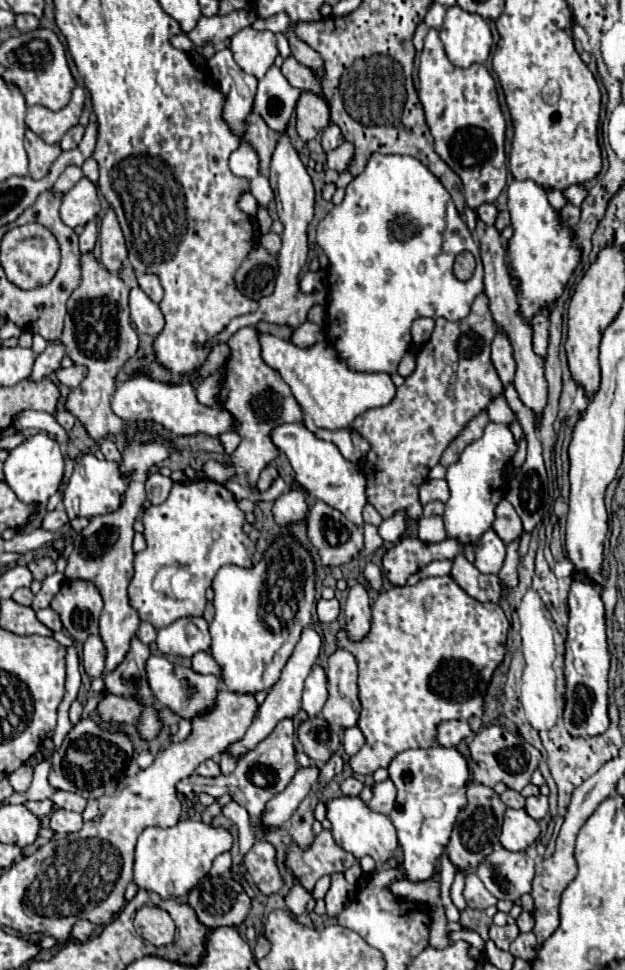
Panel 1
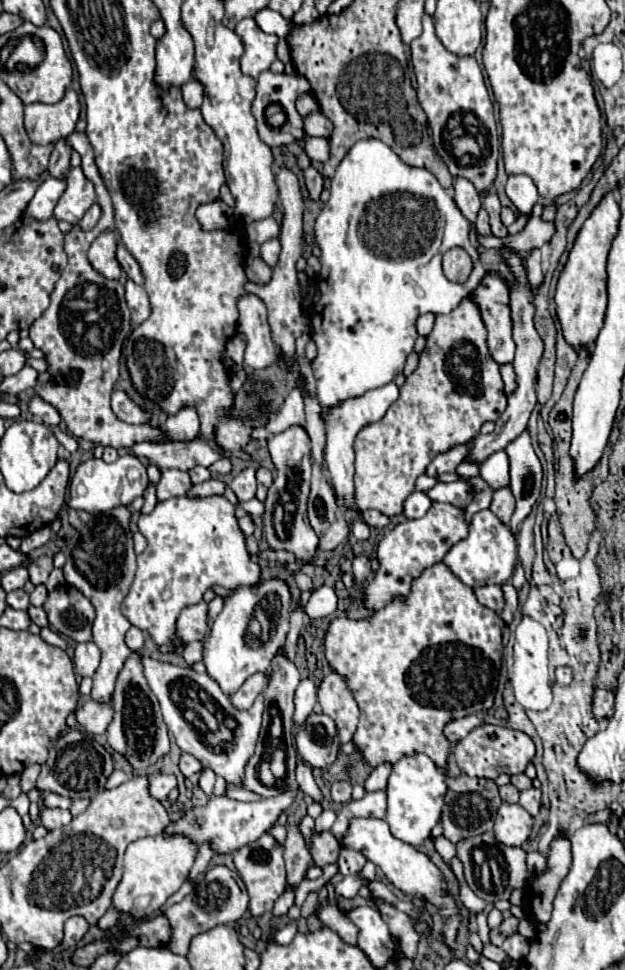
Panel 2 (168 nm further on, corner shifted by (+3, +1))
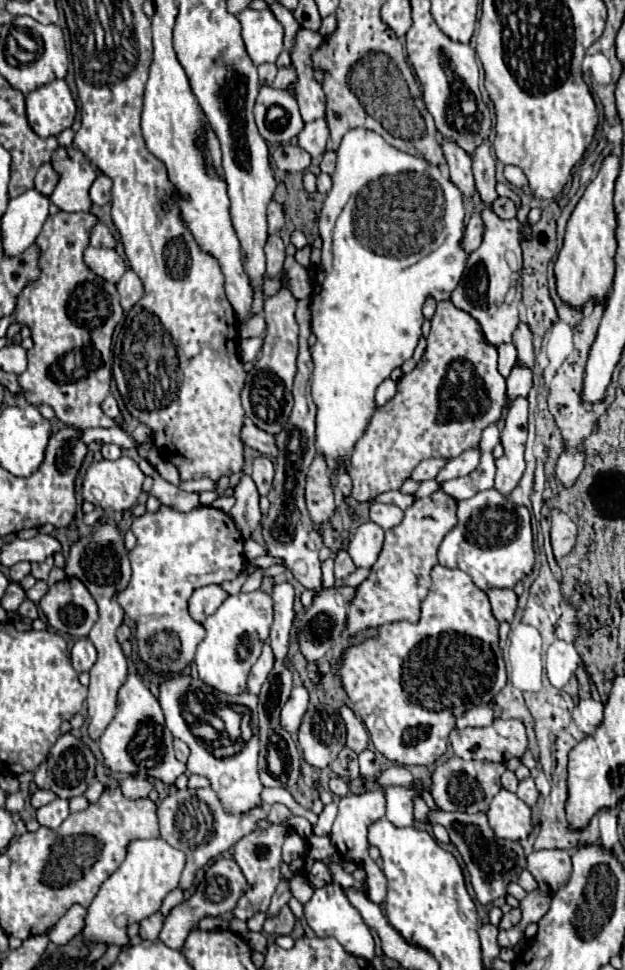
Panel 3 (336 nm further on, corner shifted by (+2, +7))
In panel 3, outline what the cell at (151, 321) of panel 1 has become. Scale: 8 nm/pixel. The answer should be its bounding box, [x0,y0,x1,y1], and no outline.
[116,270,144,312]

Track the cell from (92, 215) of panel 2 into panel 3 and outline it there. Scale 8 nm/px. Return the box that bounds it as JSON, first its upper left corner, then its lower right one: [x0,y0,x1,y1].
[90,172,112,206]

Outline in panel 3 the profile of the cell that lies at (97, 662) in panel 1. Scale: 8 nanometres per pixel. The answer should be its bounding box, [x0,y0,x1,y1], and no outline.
[70,638,96,674]

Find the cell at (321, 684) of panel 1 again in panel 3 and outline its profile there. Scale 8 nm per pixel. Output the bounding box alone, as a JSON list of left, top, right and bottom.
[280,684,308,734]

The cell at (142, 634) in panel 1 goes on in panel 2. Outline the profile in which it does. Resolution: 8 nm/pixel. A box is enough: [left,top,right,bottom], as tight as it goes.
[125,626,143,650]

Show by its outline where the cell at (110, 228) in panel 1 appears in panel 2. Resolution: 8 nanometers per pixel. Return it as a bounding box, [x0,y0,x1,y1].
[89,230,121,278]

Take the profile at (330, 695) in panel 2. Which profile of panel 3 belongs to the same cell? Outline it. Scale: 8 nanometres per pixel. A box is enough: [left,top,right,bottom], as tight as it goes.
[340,706,370,754]

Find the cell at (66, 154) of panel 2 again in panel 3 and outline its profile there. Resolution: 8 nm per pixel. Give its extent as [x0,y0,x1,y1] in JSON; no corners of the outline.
[34,164,58,196]

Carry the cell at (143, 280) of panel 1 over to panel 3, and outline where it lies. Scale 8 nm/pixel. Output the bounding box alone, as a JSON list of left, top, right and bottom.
[90,224,116,248]

